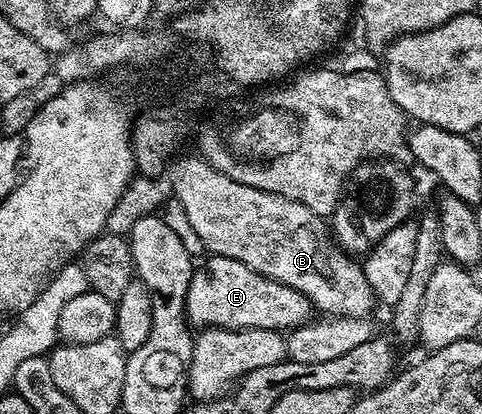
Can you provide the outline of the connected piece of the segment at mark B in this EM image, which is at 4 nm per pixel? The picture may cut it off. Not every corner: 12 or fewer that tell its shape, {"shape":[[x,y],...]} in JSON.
{"shape":[[180,159],[173,197],[203,247],[370,318],[362,267],[323,215]]}

